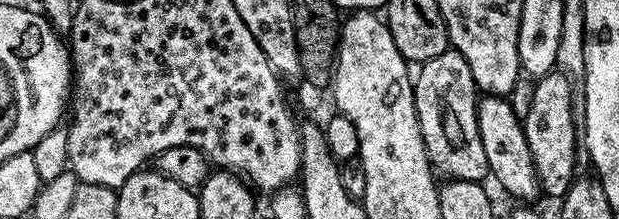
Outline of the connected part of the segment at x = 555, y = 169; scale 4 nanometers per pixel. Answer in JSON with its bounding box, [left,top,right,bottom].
[522,71,578,199]

